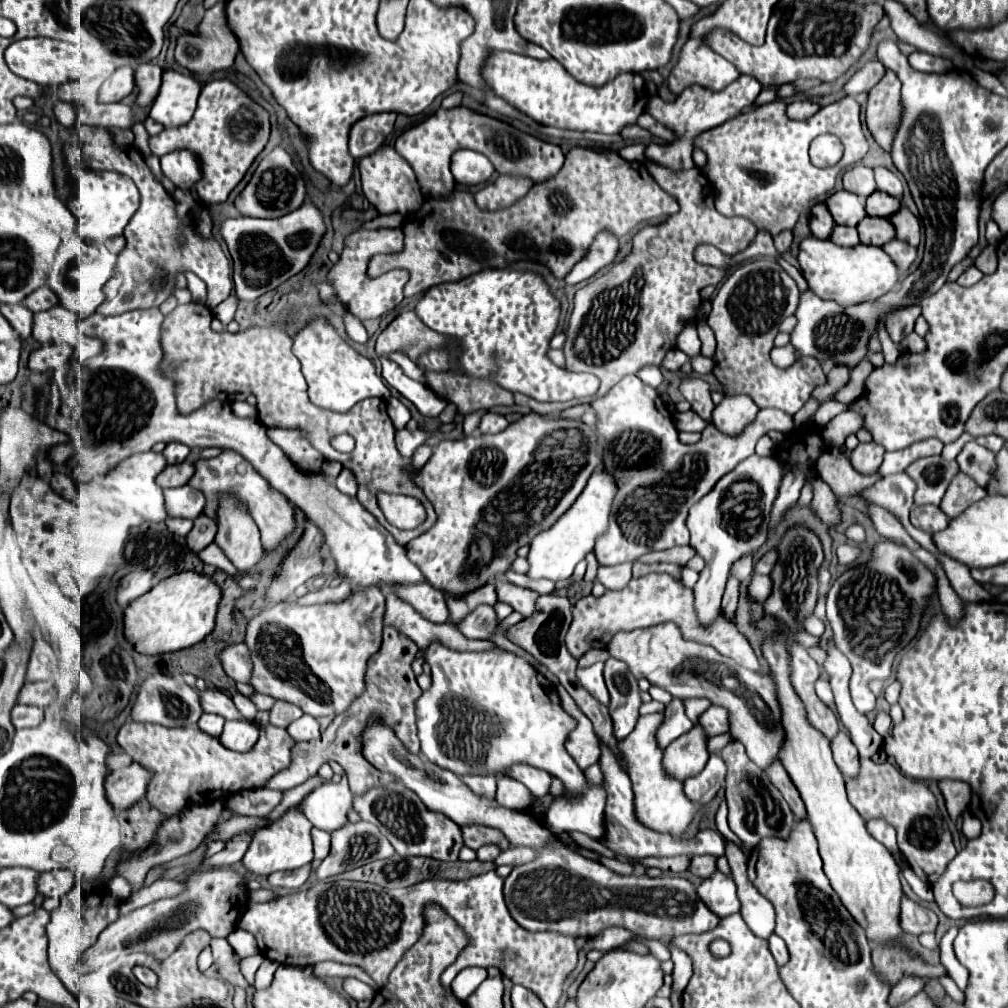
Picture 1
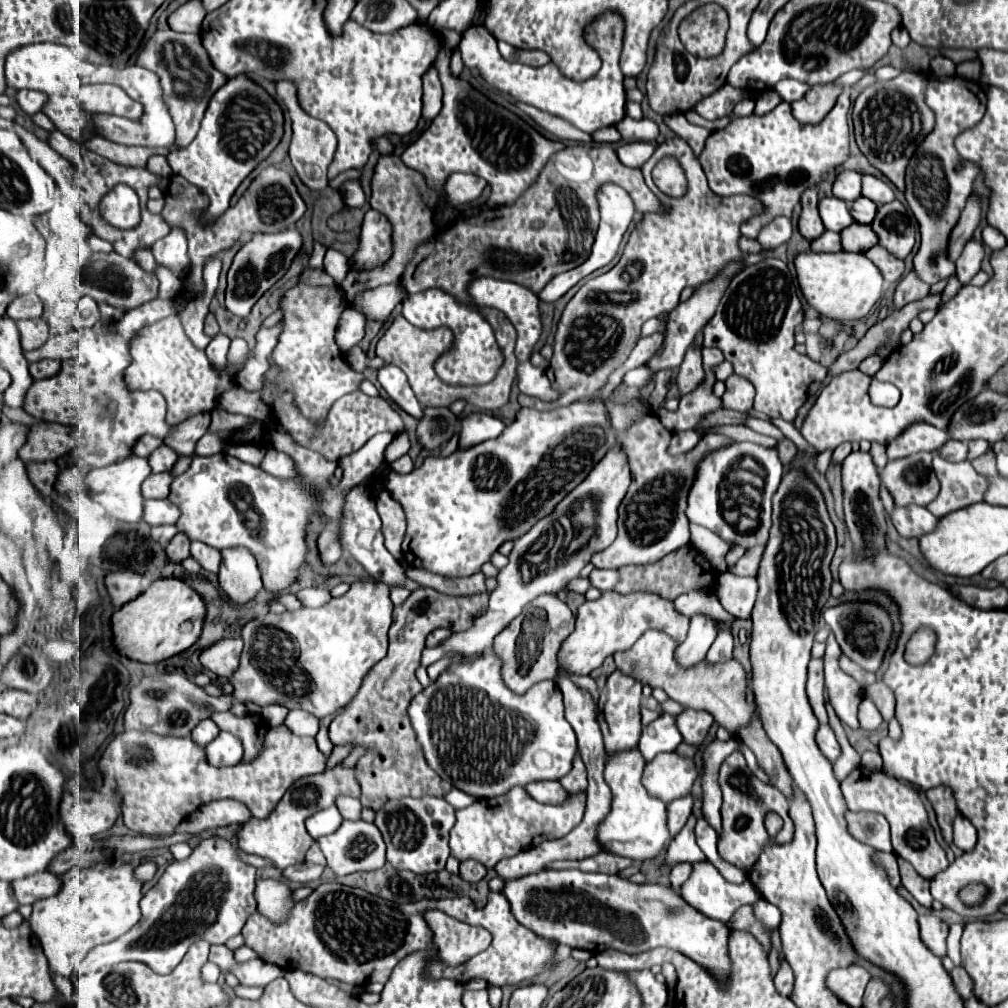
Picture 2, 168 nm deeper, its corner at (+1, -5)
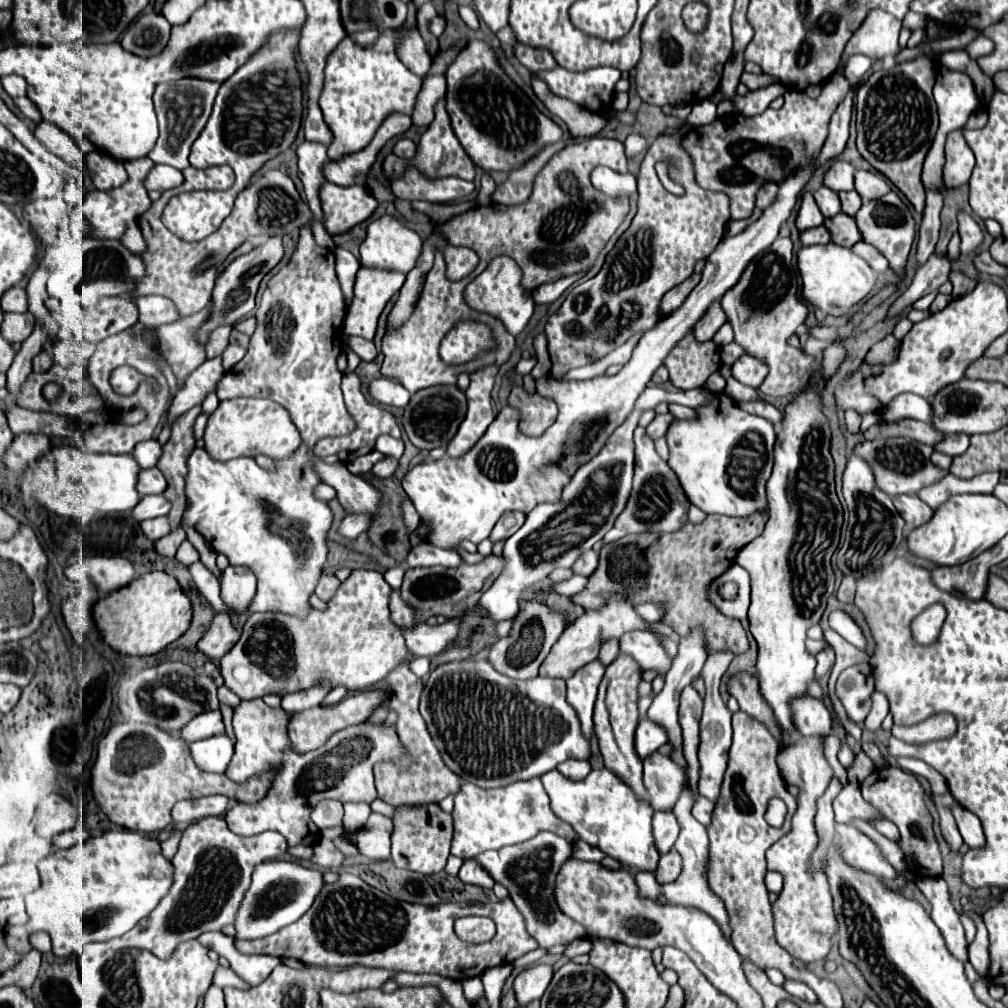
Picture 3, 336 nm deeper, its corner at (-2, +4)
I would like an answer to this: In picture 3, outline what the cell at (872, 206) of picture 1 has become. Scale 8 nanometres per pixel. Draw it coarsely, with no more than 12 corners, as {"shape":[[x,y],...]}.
{"shape":[[855,190],[839,192],[841,212],[853,216],[861,208]]}

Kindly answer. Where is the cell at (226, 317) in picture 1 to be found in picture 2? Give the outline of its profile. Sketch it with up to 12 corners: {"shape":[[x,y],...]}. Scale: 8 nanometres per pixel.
{"shape":[[222,333],[214,335],[206,347],[216,365],[228,355],[230,339]]}

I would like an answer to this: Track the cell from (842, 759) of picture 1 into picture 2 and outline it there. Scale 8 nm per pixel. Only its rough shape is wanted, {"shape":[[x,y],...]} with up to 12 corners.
{"shape":[[820,725],[816,741],[830,761],[842,749],[830,725]]}

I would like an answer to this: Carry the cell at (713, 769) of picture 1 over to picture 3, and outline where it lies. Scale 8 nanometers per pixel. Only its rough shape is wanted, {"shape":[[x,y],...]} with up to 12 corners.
{"shape":[[673,812],[653,814],[653,838],[659,854],[673,848],[679,824]]}

